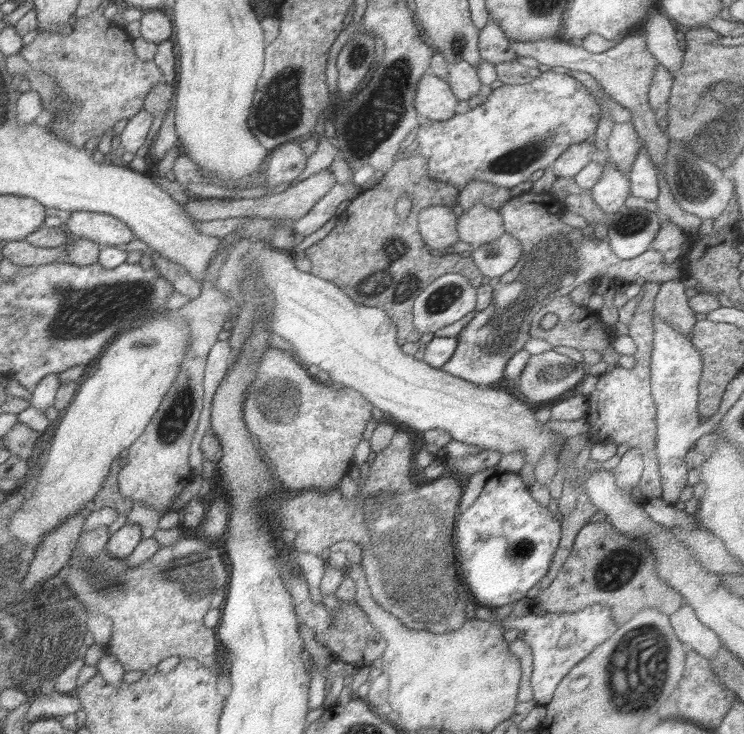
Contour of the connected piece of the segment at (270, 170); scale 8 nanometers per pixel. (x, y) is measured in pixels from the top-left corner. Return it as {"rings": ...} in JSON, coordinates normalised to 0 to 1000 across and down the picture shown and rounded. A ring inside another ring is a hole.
{"rings":[[[391,191],[370,199],[353,223],[353,232],[359,237],[356,253],[394,248],[410,232],[413,218],[415,215],[410,215],[402,191]]]}

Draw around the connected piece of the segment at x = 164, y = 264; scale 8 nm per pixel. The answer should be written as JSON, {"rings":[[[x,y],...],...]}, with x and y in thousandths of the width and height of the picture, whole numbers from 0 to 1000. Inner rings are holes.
{"rings":[[[179,327],[179,330],[171,330],[168,335],[163,335],[171,346],[179,343],[179,341],[187,341],[192,346],[200,346],[206,351],[206,362],[211,365],[211,371],[233,390],[233,395],[246,403],[249,409],[265,409],[267,401],[270,401],[270,387],[265,381],[259,381],[249,365],[241,365],[241,360],[230,360],[227,354],[219,354],[211,343],[206,343],[203,338],[198,338],[195,330],[190,327]]]}

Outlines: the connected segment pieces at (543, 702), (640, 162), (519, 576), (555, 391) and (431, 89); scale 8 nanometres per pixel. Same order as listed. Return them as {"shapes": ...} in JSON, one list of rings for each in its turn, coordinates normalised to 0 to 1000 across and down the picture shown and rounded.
{"shapes":[[[[797,823],[797,826],[789,826],[789,828],[781,828],[776,834],[735,834],[733,839],[727,837],[708,837],[708,839],[687,839],[679,842],[676,847],[679,858],[681,856],[695,856],[703,866],[703,872],[708,875],[708,880],[714,883],[714,891],[716,891],[716,916],[714,916],[714,924],[711,924],[711,935],[716,940],[716,954],[722,956],[722,962],[735,962],[741,954],[743,954],[743,946],[751,935],[751,929],[765,918],[767,910],[773,910],[802,877],[808,877],[810,872],[816,872],[816,866],[821,866],[824,861],[829,861],[829,850],[824,845],[824,826],[821,823]]],[[[862,196],[862,204],[843,237],[848,248],[848,267],[864,270],[867,275],[880,275],[886,267],[883,232],[878,229],[878,218],[870,210],[870,202]]],[[[671,640],[652,657],[641,681],[622,700],[614,700],[612,728],[612,755],[622,793],[644,823],[665,831],[706,815],[733,787],[754,736],[754,711],[735,689],[724,689],[711,676],[711,662],[703,659],[695,643]]],[[[746,477],[738,480],[727,480],[719,482],[708,490],[700,512],[698,512],[698,534],[706,542],[706,550],[711,550],[711,556],[733,556],[733,550],[738,553],[738,548],[749,548],[751,540],[767,534],[767,531],[778,531],[778,526],[784,523],[784,518],[789,515],[789,501],[784,493],[773,493],[762,485],[754,485]]],[[[571,101],[560,112],[560,131],[558,131],[558,150],[566,163],[582,166],[601,166],[612,158],[612,144],[617,134],[606,125],[601,109],[590,104]]]]}

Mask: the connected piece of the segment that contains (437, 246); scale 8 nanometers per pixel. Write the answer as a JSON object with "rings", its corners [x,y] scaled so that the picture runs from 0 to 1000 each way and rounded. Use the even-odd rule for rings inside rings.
{"rings":[[[574,281],[560,292],[560,300],[560,313],[579,341],[595,343],[617,327],[614,300],[603,281]]]}

